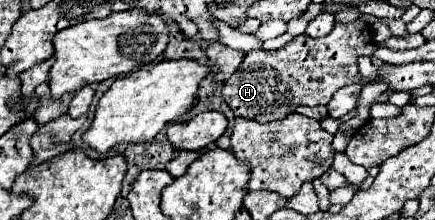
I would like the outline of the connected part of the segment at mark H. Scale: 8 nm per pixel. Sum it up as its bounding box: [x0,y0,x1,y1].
[222,20,378,122]

